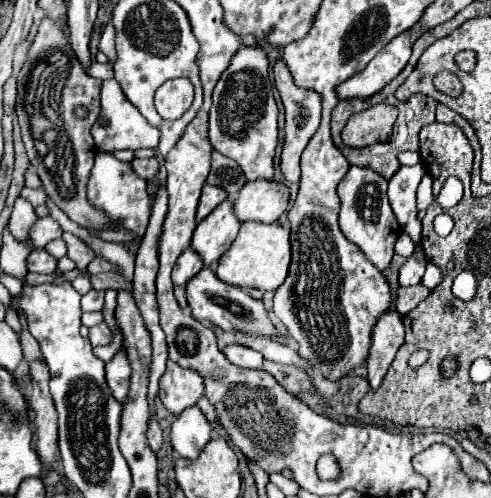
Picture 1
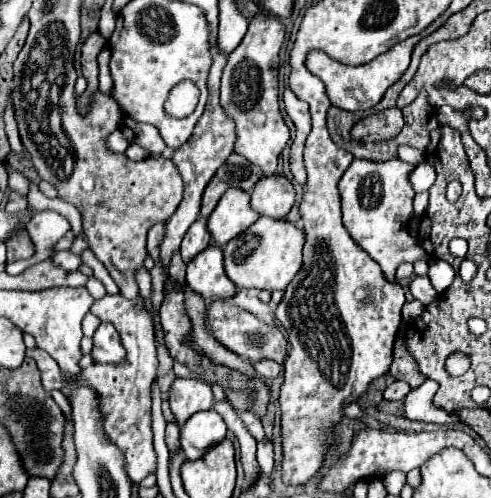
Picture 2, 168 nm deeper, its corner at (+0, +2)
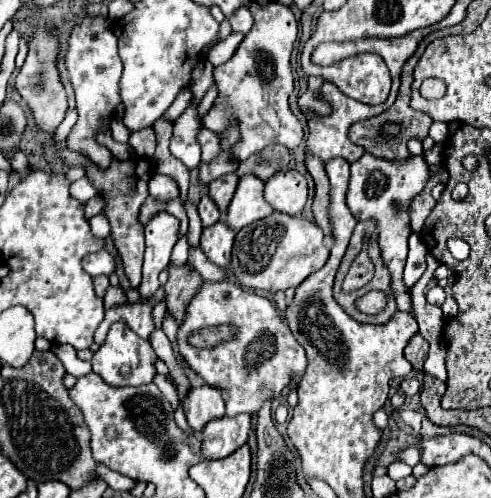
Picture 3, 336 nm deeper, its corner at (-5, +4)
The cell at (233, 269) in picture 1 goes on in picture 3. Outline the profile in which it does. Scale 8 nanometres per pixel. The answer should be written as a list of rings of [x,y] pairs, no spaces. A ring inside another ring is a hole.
[[[272,212],[270,216],[238,230],[232,248],[230,270],[246,288],[278,292],[298,288],[312,272],[324,266],[328,254],[330,250],[324,244],[324,234],[314,222],[308,222],[302,216]]]

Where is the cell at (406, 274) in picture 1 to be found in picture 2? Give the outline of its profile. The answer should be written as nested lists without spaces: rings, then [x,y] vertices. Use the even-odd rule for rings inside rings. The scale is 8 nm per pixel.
[[[413,276],[409,288],[411,288],[411,294],[413,294],[419,302],[423,302],[423,304],[429,304],[429,302],[433,302],[433,300],[437,298],[437,292],[435,292],[435,288],[431,286],[431,282],[429,282],[427,276]]]

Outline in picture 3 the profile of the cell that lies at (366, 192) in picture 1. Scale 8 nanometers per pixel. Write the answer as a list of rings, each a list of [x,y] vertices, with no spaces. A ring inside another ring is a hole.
[[[364,154],[358,162],[350,166],[350,170],[352,174],[350,174],[350,186],[346,192],[346,204],[356,220],[368,220],[368,218],[378,220],[380,224],[378,244],[382,250],[384,264],[388,266],[392,274],[392,290],[398,302],[398,310],[410,312],[410,294],[402,280],[402,272],[404,272],[406,256],[408,256],[408,236],[410,236],[408,204],[416,194],[422,192],[428,180],[428,166],[422,156],[412,156],[410,160],[402,160],[402,162],[390,162],[390,160],[376,158],[372,154]],[[396,204],[400,204],[402,208],[396,210]],[[368,210],[372,210],[370,216],[368,216]]]

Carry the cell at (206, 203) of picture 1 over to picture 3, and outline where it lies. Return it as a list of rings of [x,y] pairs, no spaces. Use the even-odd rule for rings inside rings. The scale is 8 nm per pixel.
[[[226,174],[222,178],[216,178],[208,186],[210,196],[218,204],[218,210],[222,214],[222,218],[226,218],[226,210],[230,206],[230,200],[232,200],[234,192],[236,192],[236,186],[238,186],[238,176],[236,174]]]

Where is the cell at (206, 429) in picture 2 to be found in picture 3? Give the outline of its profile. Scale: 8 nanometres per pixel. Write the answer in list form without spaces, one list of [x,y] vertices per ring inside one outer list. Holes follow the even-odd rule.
[[[236,416],[236,418],[218,418],[212,420],[202,430],[202,450],[204,458],[226,458],[236,452],[240,446],[248,442],[252,426],[252,416]]]

